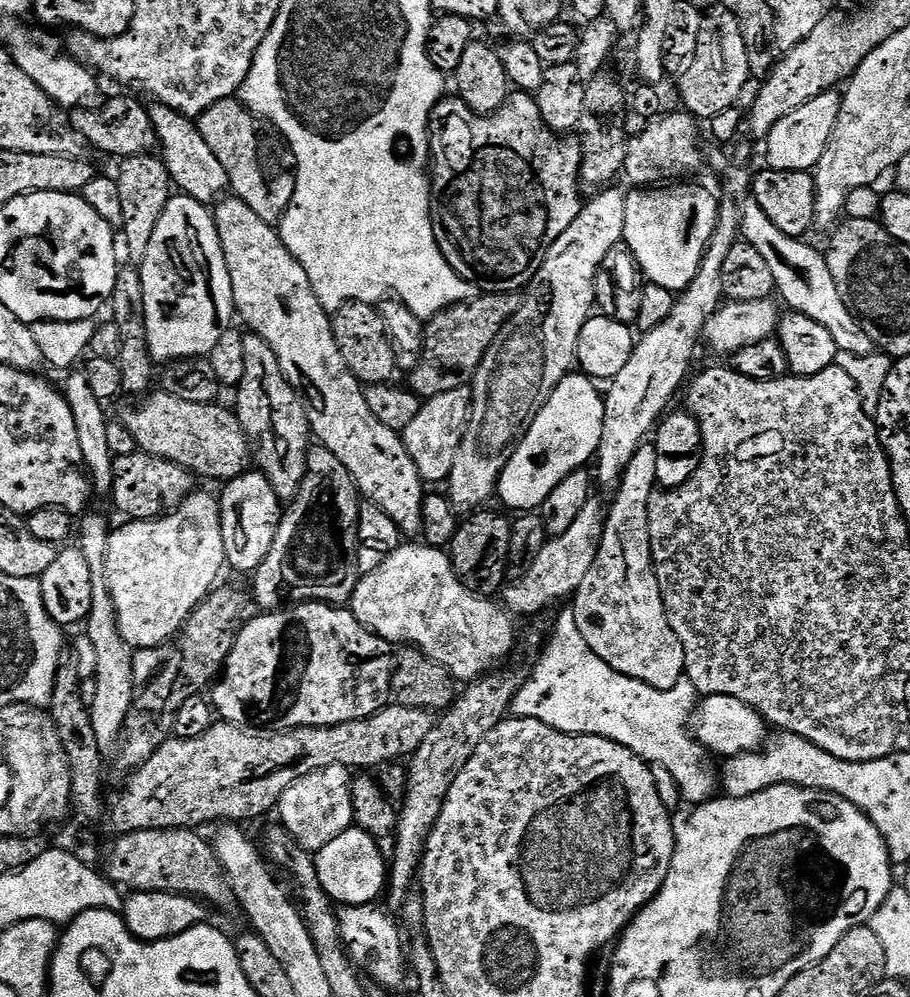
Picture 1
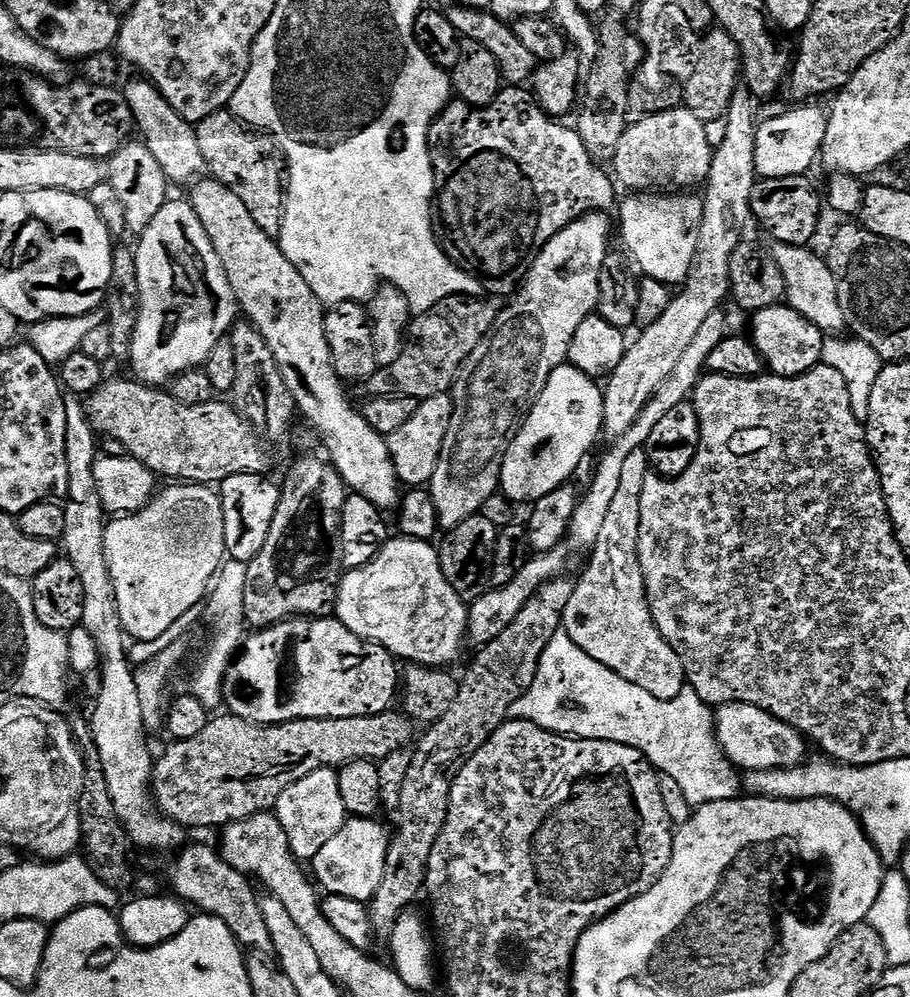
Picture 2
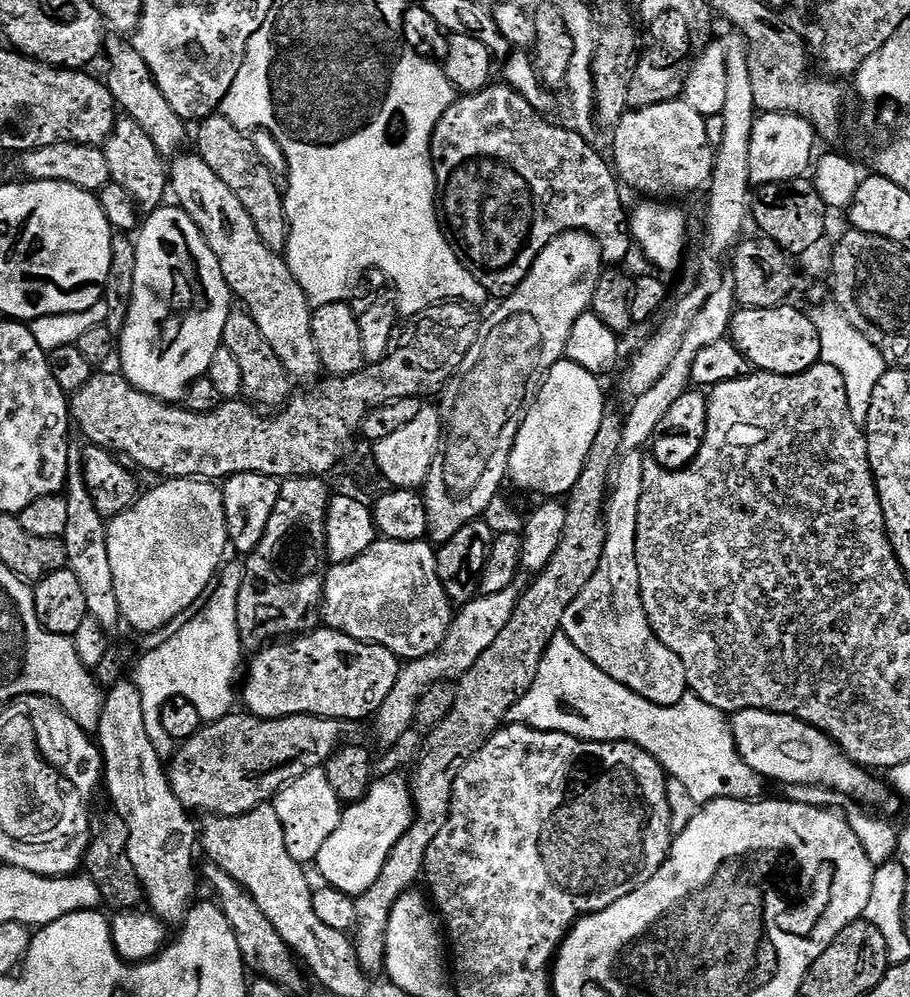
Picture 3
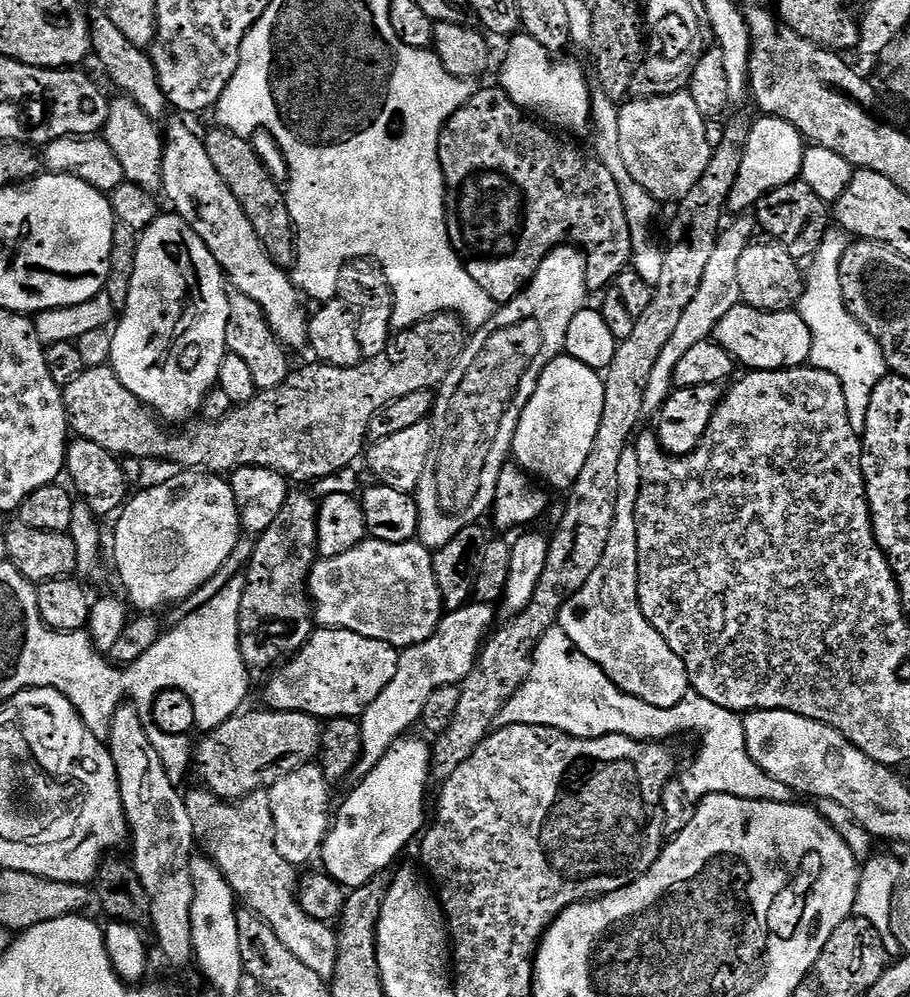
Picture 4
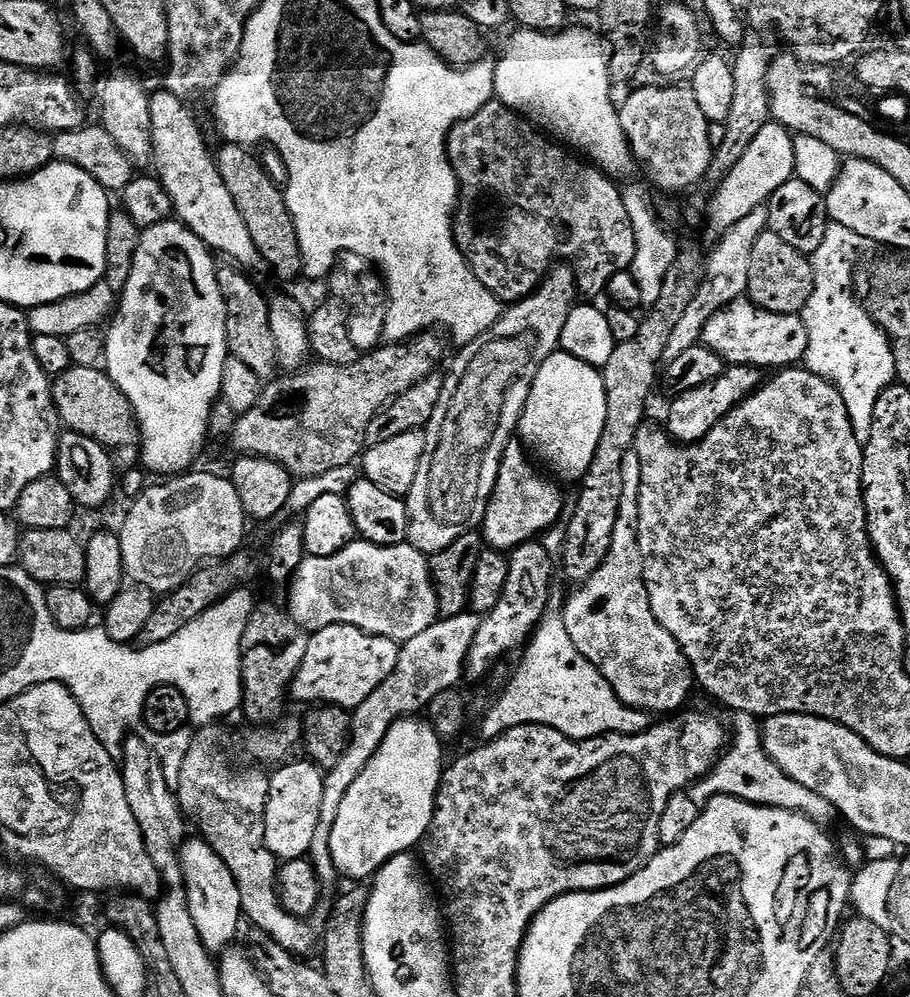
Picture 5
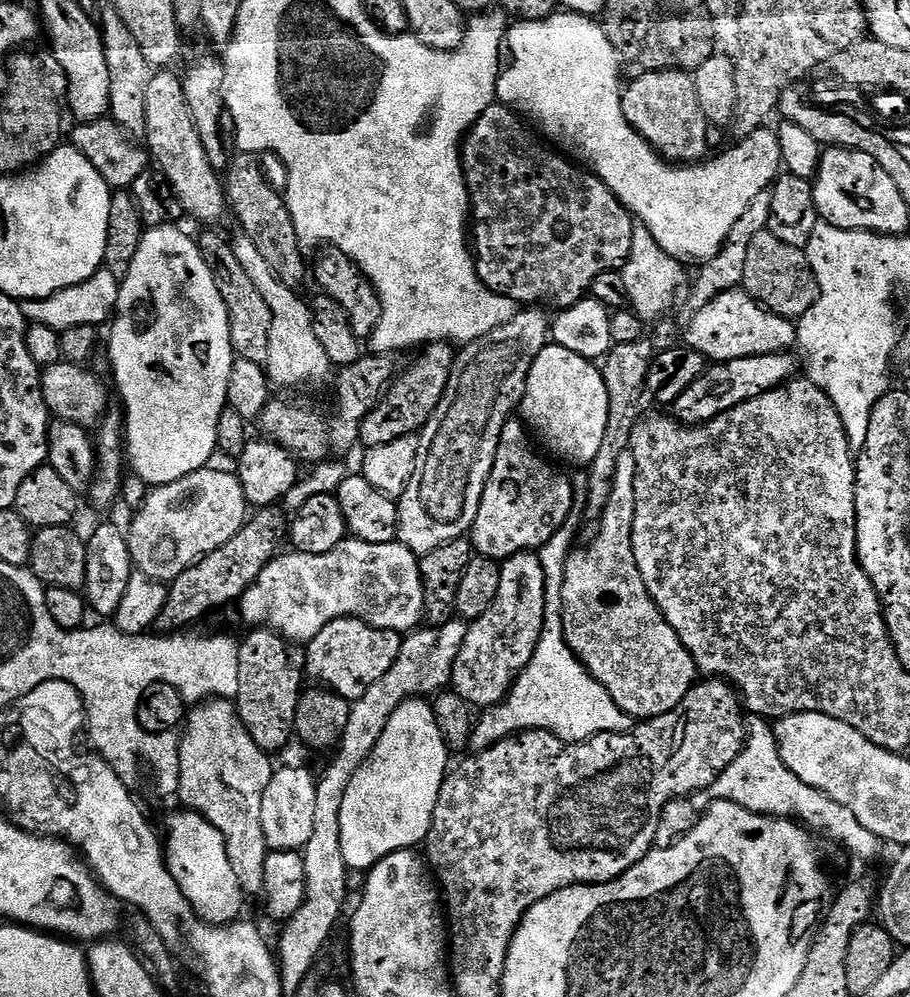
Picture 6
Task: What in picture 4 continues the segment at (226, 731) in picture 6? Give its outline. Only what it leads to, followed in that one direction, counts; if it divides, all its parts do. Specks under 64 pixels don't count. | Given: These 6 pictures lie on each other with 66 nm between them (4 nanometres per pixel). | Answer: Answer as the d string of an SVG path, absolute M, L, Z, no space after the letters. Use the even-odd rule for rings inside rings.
M199 790L200 792L187 793L184 796L186 811L190 814L190 822L194 822L194 834L197 845L205 848L207 859L213 860L222 870L226 882L237 897L242 901L243 907L256 916L260 916L278 934L278 938L285 946L300 959L305 966L310 966L314 974L318 974L323 980L331 981L336 975L336 963L338 962L338 942L335 931L327 923L316 921L302 910L298 895L298 872L282 854L276 845L274 830L272 829L272 811L270 810L270 798L267 791L256 792L252 796L235 802L225 802L213 792Z

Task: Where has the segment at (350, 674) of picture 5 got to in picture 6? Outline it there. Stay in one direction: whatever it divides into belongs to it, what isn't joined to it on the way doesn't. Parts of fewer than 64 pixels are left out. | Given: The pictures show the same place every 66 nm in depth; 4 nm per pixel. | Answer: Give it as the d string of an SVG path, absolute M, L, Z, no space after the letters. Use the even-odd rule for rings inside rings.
M347 616L326 625L313 640L306 644L306 672L313 681L327 686L342 698L354 701L362 698L386 670L394 664L400 653L401 633L382 630L361 620Z

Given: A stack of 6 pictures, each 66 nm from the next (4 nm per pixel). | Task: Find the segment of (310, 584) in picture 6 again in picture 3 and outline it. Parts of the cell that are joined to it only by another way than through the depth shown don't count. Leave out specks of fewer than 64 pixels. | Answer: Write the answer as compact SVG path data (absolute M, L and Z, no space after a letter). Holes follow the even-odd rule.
M377 539L368 552L344 564L332 564L324 578L322 620L329 628L345 632L350 638L366 644L380 644L401 661L417 660L442 646L452 625L454 605L444 592L436 569L437 549L424 540L394 542Z

